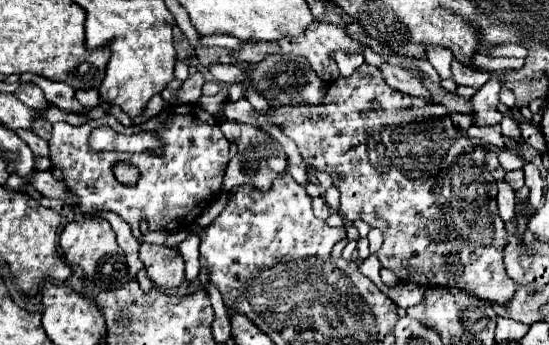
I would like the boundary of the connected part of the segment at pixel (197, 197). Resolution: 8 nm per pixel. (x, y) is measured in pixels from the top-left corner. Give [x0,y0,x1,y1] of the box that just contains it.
[50,112,230,240]

